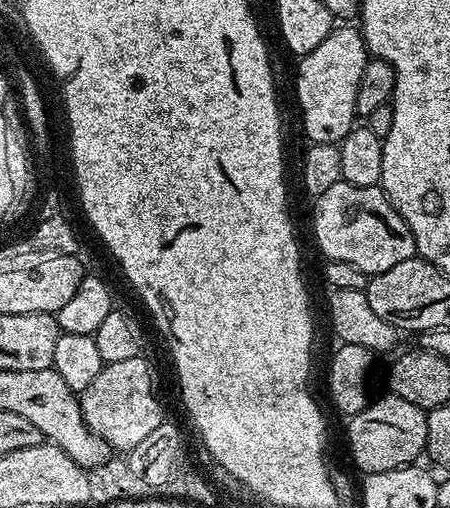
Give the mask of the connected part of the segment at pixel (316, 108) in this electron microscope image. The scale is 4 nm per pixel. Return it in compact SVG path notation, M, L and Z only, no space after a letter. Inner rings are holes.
M333 27L319 46L310 54L299 57L296 68L296 100L300 103L300 116L304 119L304 132L313 144L335 144L352 131L356 115L358 82L362 82L362 70L370 59L364 45L364 33L359 27ZM353 120L353 121L352 121Z

